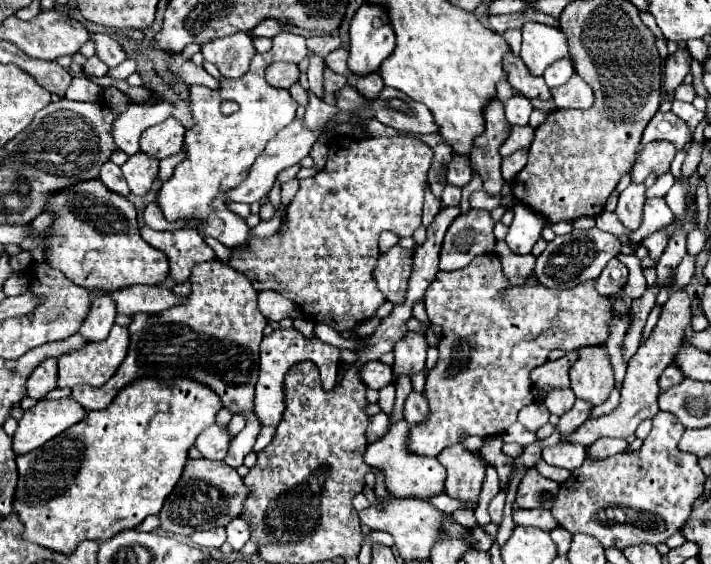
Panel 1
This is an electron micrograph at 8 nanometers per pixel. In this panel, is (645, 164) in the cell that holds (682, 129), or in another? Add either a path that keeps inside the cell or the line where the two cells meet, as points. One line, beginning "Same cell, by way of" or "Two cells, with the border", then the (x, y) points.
Two cells, with the border (635, 159), (638, 159), (640, 157), (642, 148), (646, 146), (646, 144), (649, 144), (651, 141), (673, 142), (673, 145), (676, 145), (677, 151)

